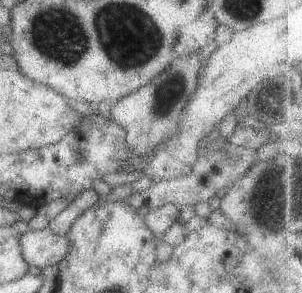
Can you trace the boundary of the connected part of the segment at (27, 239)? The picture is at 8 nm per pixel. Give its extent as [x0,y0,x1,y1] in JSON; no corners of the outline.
[19,229,69,269]

